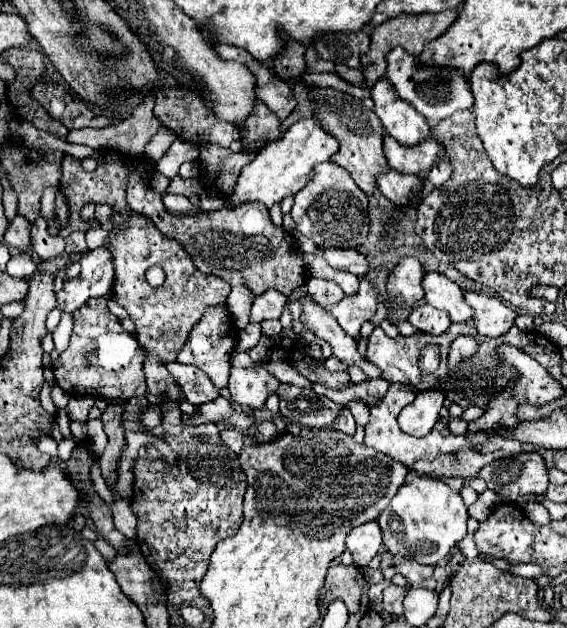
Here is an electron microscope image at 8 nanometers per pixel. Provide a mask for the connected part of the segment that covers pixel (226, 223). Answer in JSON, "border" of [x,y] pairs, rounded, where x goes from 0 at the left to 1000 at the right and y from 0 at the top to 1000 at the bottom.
{"border":[[[233,275],[226,291],[226,326],[261,333],[261,342],[268,342],[279,368],[314,384],[356,435],[384,438],[406,454],[434,454],[444,463],[444,473],[455,473],[480,457],[501,470],[511,470],[519,460],[536,454],[533,400],[515,374],[508,387],[508,371],[497,361],[480,358],[466,323],[430,323],[416,333],[395,330],[342,342],[296,339],[286,326],[282,307],[257,298],[243,275]]]}

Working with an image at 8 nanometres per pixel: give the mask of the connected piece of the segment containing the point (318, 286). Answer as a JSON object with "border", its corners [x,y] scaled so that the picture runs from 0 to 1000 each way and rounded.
{"border":[[[547,444],[540,451],[543,467],[554,473],[554,479],[568,489],[586,489],[593,482],[600,482],[600,476],[607,473],[603,460],[589,451],[589,447],[571,447],[571,444]]]}

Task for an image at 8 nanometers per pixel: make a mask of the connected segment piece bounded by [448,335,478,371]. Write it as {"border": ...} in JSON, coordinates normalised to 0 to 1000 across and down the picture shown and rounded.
{"border":[[[811,533],[811,537],[801,540],[801,546],[794,549],[794,568],[790,568],[797,591],[808,588],[811,575],[818,575],[818,572],[825,572],[825,568],[836,565],[840,549],[843,549],[843,546],[840,546],[832,537],[825,537],[825,533]]]}

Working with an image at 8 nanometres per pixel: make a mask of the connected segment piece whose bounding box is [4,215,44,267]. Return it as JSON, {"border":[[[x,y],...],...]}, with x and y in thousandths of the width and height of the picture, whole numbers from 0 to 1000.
{"border":[[[28,342],[28,346],[14,355],[14,365],[11,365],[11,371],[7,371],[7,387],[28,393],[32,400],[53,400],[53,403],[56,403],[56,412],[60,412],[60,419],[63,419],[67,425],[78,419],[78,416],[56,400],[53,355],[49,355],[39,342]]]}

